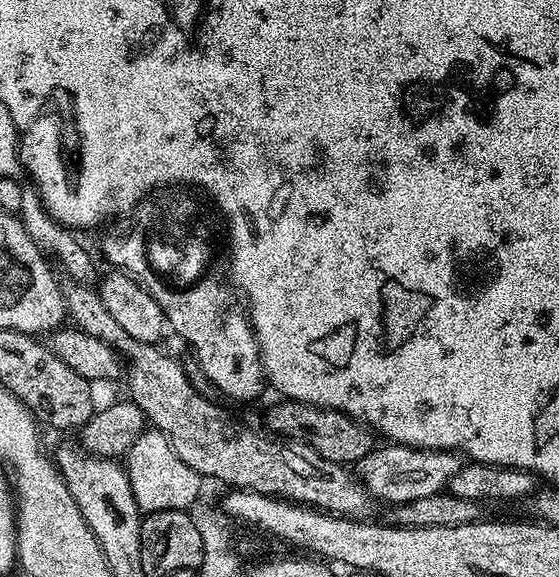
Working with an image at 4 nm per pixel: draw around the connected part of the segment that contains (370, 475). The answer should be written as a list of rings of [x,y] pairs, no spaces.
[[[392,442],[386,443],[384,445],[386,448],[381,448],[381,446],[373,447],[366,456],[359,458],[355,463],[355,476],[361,481],[361,485],[369,491],[370,496],[373,497],[374,501],[381,502],[381,500],[386,500],[389,506],[396,506],[402,504],[403,502],[415,502],[415,498],[431,498],[431,494],[439,494],[440,492],[446,491],[448,489],[451,478],[454,478],[456,472],[461,469],[463,465],[463,460],[460,455],[456,452],[451,452],[448,450],[442,450],[439,448],[409,448],[406,444],[394,444]]]

